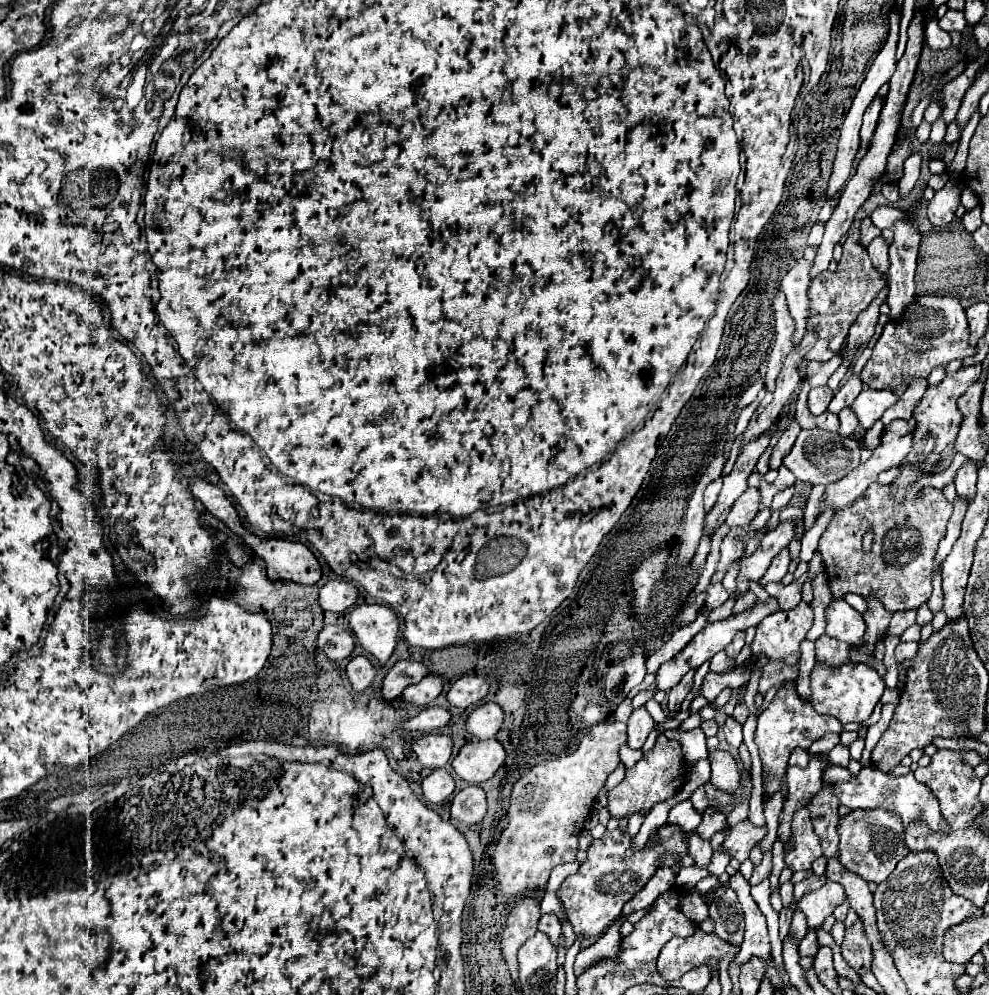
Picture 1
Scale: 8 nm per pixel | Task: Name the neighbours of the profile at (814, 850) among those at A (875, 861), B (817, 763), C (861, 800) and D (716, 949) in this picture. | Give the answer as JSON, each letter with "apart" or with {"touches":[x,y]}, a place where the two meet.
{"A":"apart","B":{"touches":[790,823]},"C":"apart","D":"apart"}

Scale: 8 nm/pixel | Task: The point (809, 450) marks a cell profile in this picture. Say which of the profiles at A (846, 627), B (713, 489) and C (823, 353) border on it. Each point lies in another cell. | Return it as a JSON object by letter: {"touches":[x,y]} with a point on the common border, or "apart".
{"A":"apart","B":"apart","C":"apart"}

